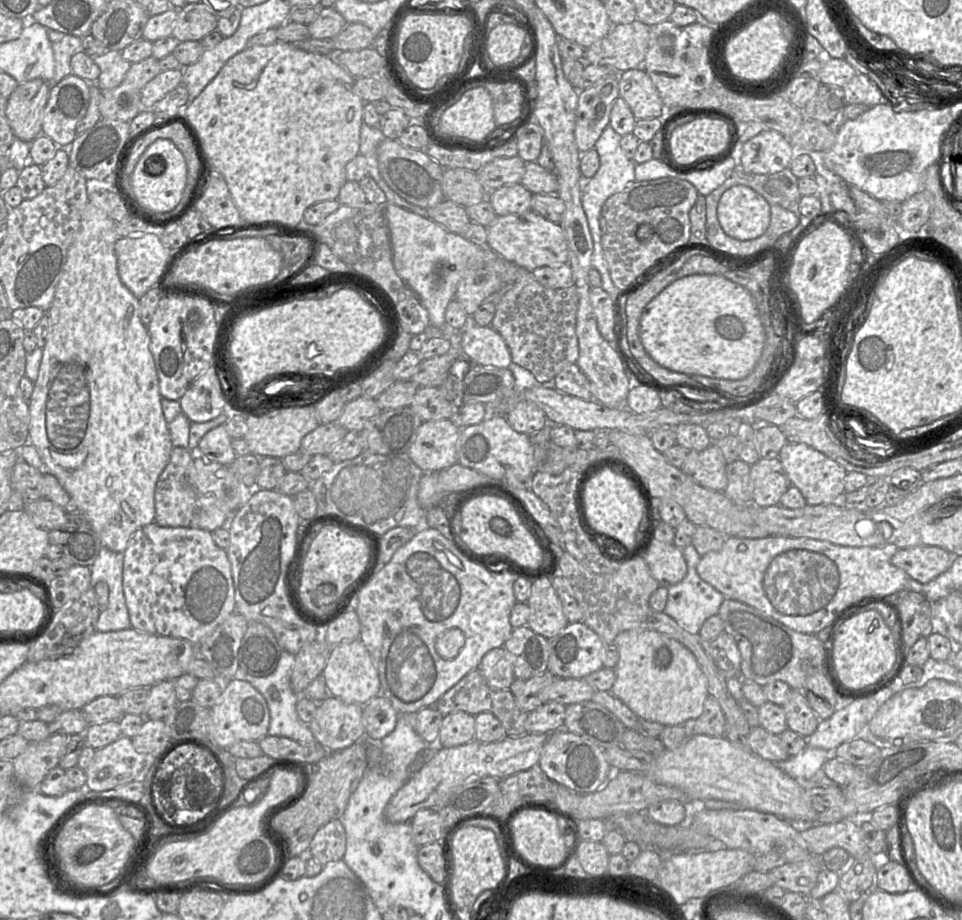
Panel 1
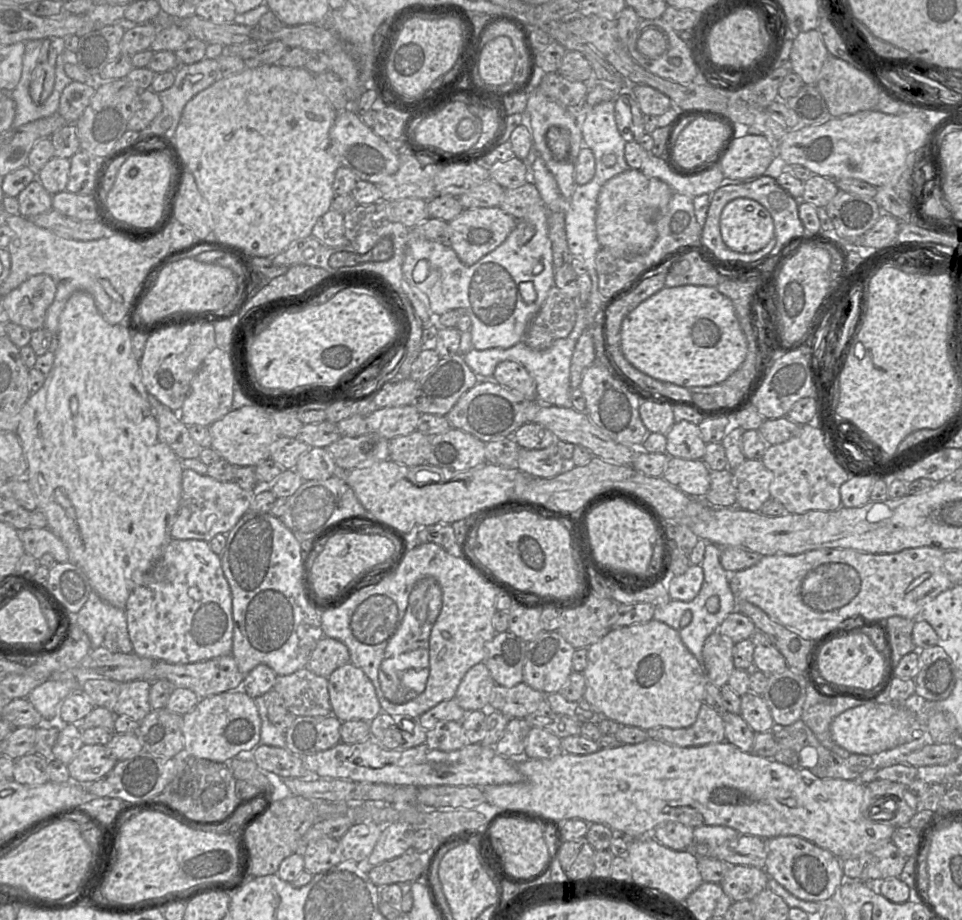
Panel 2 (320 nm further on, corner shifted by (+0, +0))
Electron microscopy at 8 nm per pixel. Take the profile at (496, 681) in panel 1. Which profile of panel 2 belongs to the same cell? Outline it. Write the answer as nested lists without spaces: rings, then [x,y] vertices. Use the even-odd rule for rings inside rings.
[[[482,662],[473,666],[462,679],[455,700],[466,712],[490,709],[490,696],[496,686],[488,668]]]

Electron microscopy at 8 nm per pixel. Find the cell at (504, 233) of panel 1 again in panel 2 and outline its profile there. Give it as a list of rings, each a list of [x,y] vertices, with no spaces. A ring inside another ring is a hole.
[[[500,207],[463,209],[449,223],[450,247],[460,261],[471,266],[500,246],[517,225],[517,220]]]

